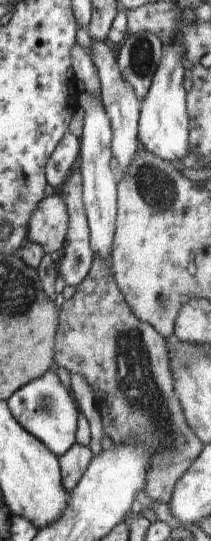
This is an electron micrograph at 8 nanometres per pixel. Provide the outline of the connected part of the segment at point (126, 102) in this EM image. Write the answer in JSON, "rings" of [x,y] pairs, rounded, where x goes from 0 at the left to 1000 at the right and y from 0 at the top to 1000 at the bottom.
{"rings":[[[445,74],[431,94],[436,113],[450,116],[479,153],[479,187],[502,213],[526,224],[526,277],[531,287],[550,290],[550,298],[559,298],[555,325],[578,331],[578,327],[597,323],[626,292],[654,275],[659,257],[649,231],[668,189],[645,179],[635,163],[578,142],[550,113],[555,105],[521,94],[512,83],[502,83],[498,78]]]}

